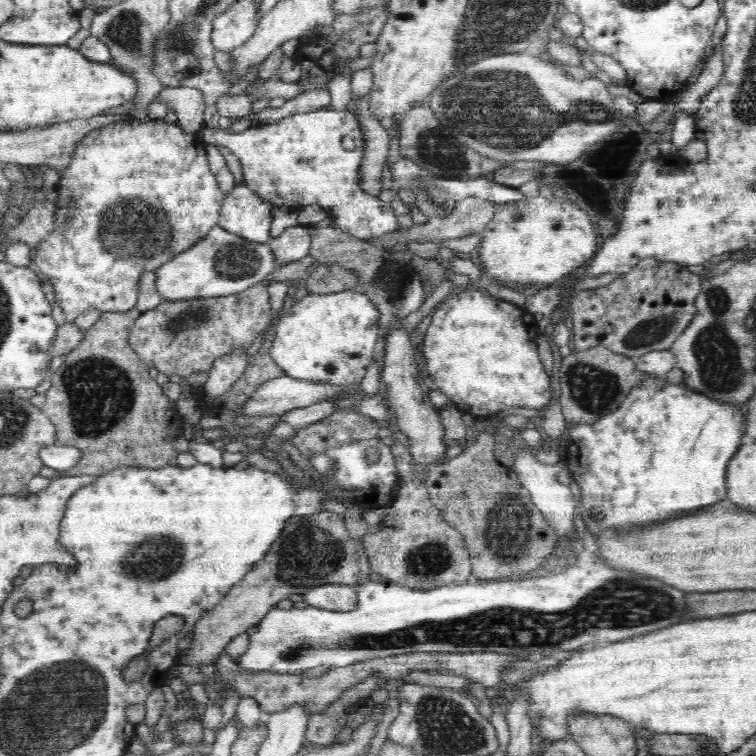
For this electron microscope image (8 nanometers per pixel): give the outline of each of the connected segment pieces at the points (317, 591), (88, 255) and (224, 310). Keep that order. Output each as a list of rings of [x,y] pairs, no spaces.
[[[324,584],[312,588],[303,596],[306,604],[310,606],[340,612],[355,609],[358,602],[356,587],[342,584]]]
[[[134,117],[126,124],[114,124],[112,127],[102,128],[90,132],[86,138],[77,144],[73,158],[68,167],[61,172],[62,178],[57,184],[58,201],[54,213],[55,227],[46,239],[38,243],[36,256],[32,261],[33,269],[48,276],[54,286],[55,302],[62,308],[66,323],[73,323],[78,316],[86,310],[99,310],[100,312],[121,313],[132,310],[139,297],[139,282],[145,272],[154,272],[167,261],[174,260],[180,252],[192,248],[196,242],[204,240],[210,228],[219,224],[220,208],[226,194],[220,190],[214,174],[210,171],[208,156],[206,155],[207,142],[198,133],[186,133],[176,123],[168,124],[163,119],[141,122]]]
[[[264,282],[255,284],[238,294],[201,299],[163,300],[156,308],[143,311],[131,326],[128,342],[138,358],[149,367],[157,368],[168,377],[172,374],[188,379],[194,372],[210,372],[216,357],[228,354],[236,348],[250,348],[254,340],[269,326],[272,304],[268,286]]]

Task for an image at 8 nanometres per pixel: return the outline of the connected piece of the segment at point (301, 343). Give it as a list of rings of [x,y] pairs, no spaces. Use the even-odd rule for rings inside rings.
[[[363,291],[309,294],[287,304],[280,314],[270,356],[292,378],[350,384],[357,389],[374,356],[380,316],[377,305]]]

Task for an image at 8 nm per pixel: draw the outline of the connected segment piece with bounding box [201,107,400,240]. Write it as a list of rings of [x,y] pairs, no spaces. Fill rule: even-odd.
[[[326,107],[316,112],[294,114],[274,124],[255,125],[244,132],[234,133],[226,129],[216,129],[213,136],[210,136],[206,129],[202,129],[201,132],[203,136],[205,134],[209,137],[209,141],[226,146],[236,154],[242,165],[244,183],[273,205],[299,208],[308,204],[318,204],[331,212],[338,228],[362,240],[371,240],[400,226],[389,204],[380,201],[378,197],[365,194],[360,187],[359,170],[365,151],[365,140],[357,119],[350,112],[336,112]],[[343,136],[352,136],[355,142],[354,150],[342,147]]]

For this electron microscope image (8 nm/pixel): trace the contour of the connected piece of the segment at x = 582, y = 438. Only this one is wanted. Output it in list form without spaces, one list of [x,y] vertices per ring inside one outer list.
[[[648,375],[631,389],[618,410],[596,424],[574,426],[568,444],[568,470],[582,490],[581,514],[590,513],[592,508],[599,508],[602,514],[602,520],[588,521],[586,528],[598,534],[610,526],[617,530],[624,526],[646,526],[726,499],[726,471],[730,459],[742,446],[745,416],[741,406],[722,404],[686,388],[683,383],[677,385]]]

